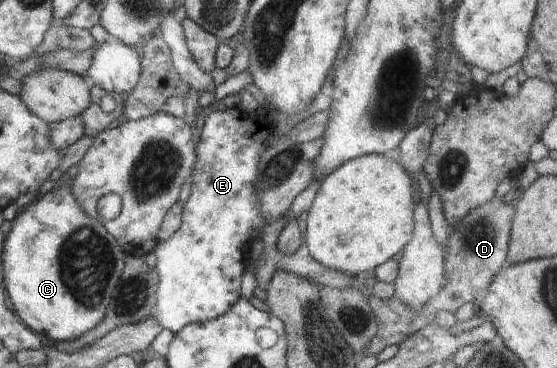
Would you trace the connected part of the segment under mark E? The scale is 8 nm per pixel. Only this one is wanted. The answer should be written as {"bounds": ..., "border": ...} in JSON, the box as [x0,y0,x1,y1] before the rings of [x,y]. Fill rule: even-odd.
{"bounds":[150,107,277,334],"border":[[[233,107],[227,108],[223,111],[211,111],[205,117],[200,140],[195,148],[196,159],[194,169],[191,171],[192,174],[189,177],[191,182],[191,193],[183,205],[180,227],[178,228],[178,231],[170,237],[170,239],[166,239],[166,241],[162,241],[162,243],[157,242],[156,247],[153,249],[154,255],[156,255],[155,268],[157,269],[159,280],[158,291],[156,291],[156,307],[150,318],[154,319],[154,321],[162,327],[162,330],[170,329],[170,331],[175,334],[178,333],[182,327],[190,325],[190,323],[205,322],[216,319],[217,317],[220,317],[222,313],[226,313],[226,311],[228,311],[228,309],[230,309],[230,307],[232,307],[232,305],[241,298],[241,281],[247,264],[248,253],[250,252],[250,240],[261,239],[262,231],[264,231],[264,227],[266,227],[266,217],[264,217],[264,215],[262,215],[262,211],[260,211],[260,199],[258,199],[260,195],[256,193],[256,187],[254,187],[254,181],[258,179],[258,163],[260,163],[260,157],[262,157],[262,153],[266,151],[271,140],[276,137],[274,135],[274,127],[276,127],[277,122],[269,117],[266,112],[267,110],[264,107],[261,107],[259,111],[251,115],[240,107]]]}

